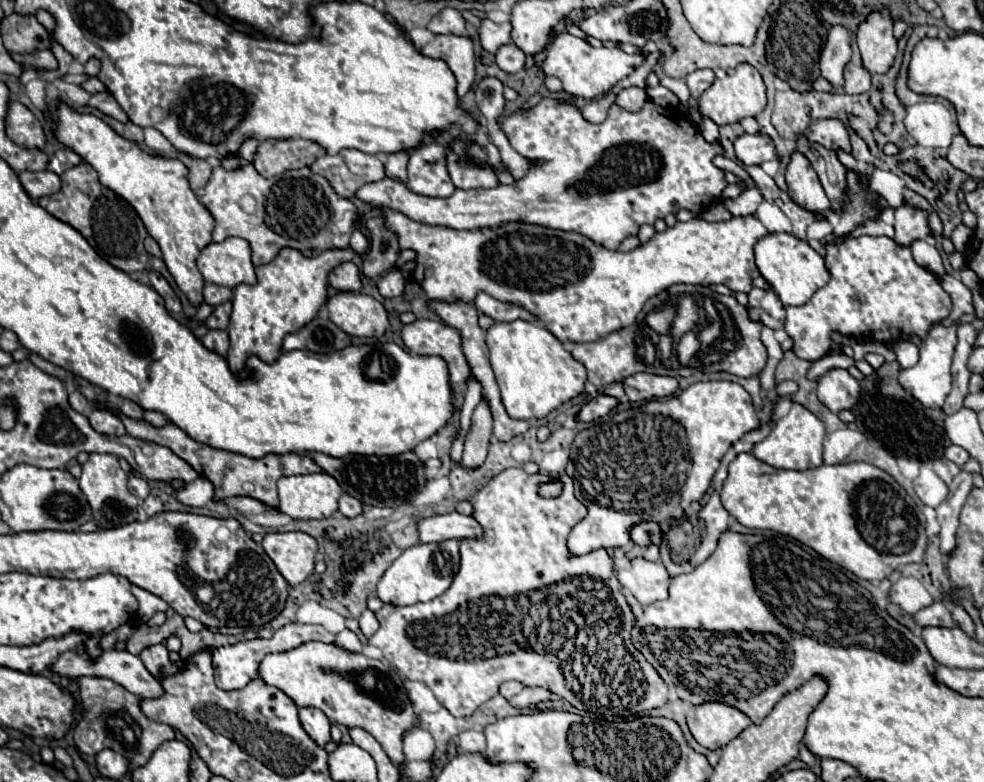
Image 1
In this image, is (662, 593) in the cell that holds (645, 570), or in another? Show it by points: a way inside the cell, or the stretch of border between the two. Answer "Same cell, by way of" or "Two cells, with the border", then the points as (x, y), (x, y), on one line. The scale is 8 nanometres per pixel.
Same cell, by way of (661, 592)

